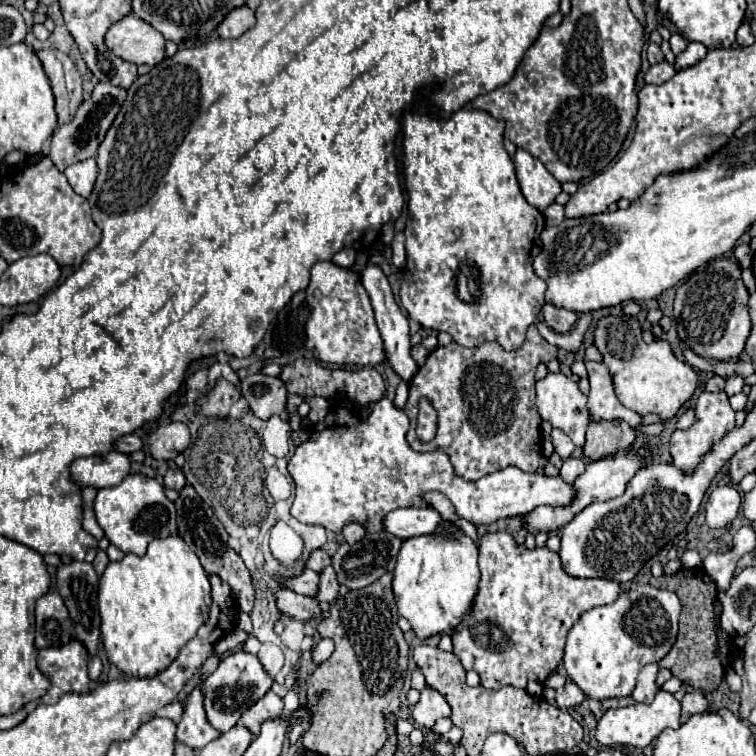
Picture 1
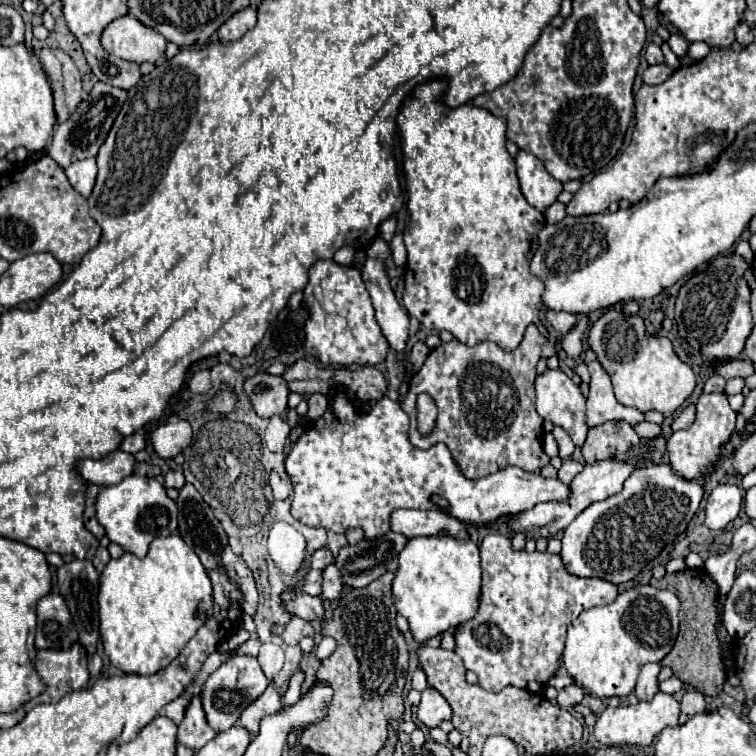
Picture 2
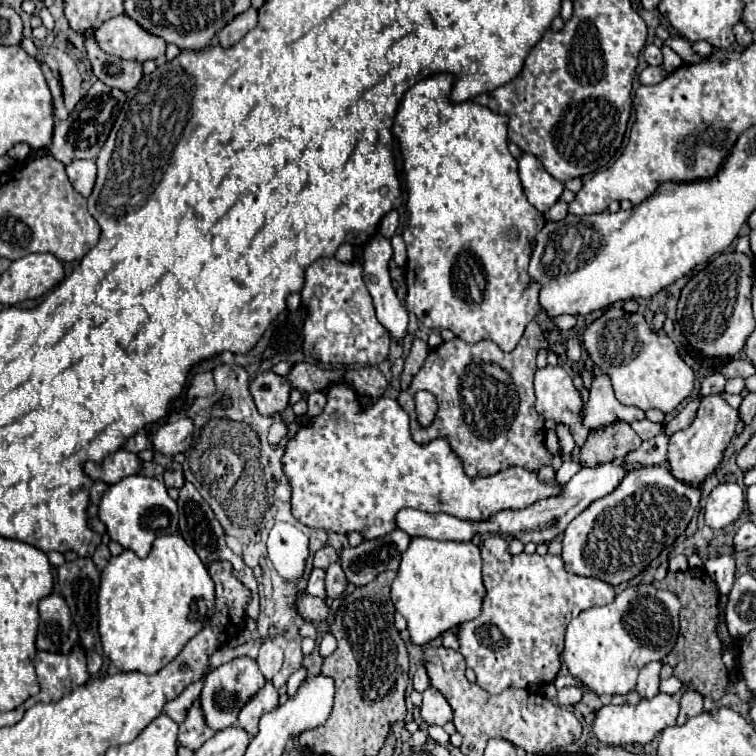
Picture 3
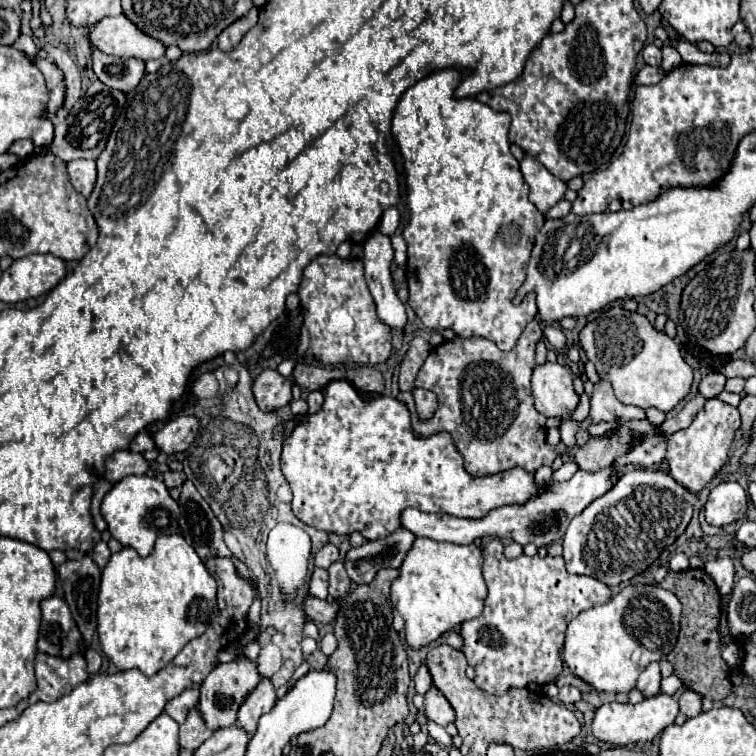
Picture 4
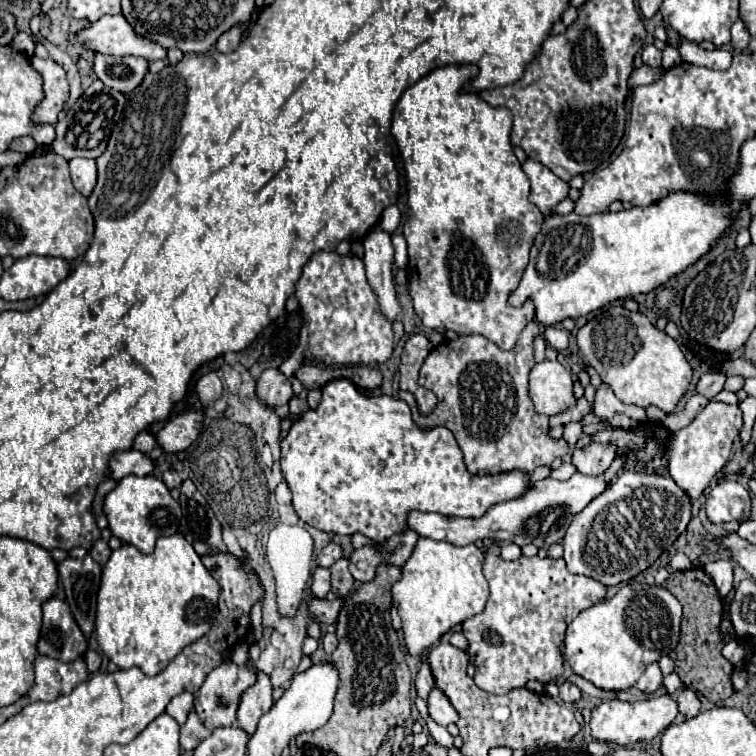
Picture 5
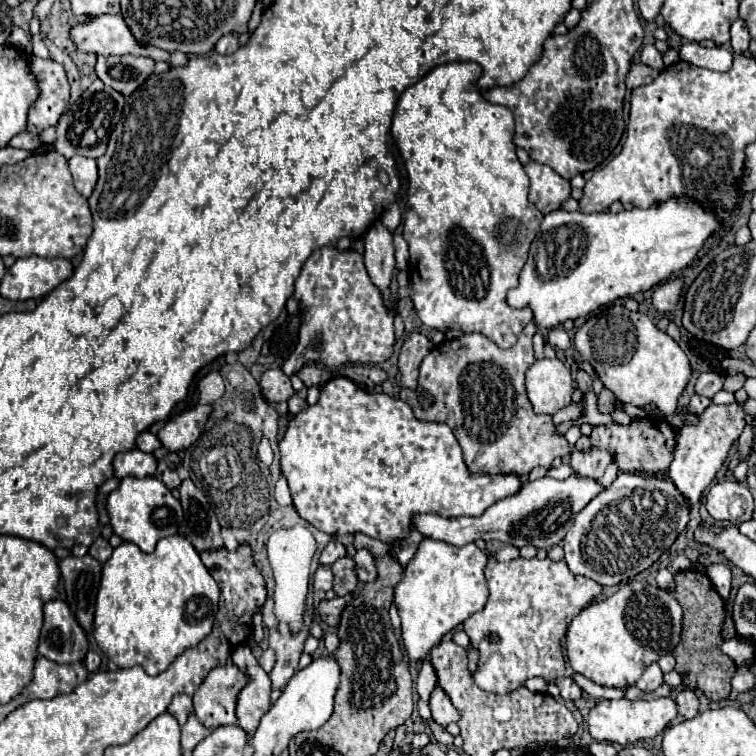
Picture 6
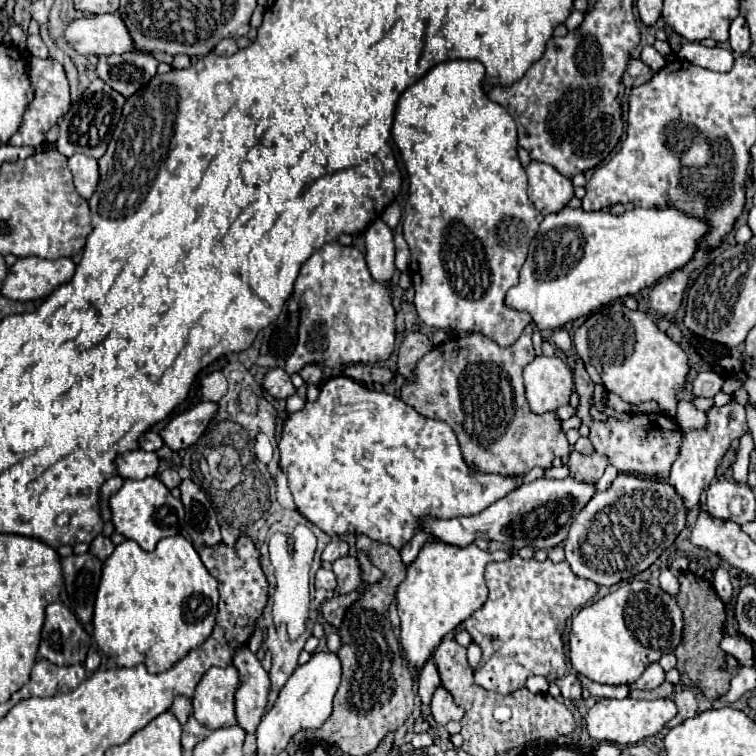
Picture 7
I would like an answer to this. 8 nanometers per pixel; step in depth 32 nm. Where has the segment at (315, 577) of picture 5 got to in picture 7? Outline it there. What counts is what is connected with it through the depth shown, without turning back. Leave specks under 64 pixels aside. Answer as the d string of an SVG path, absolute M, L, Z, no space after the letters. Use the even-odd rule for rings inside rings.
M322 566L318 572L316 572L316 582L314 582L316 588L324 588L324 590L334 590L336 586L336 576L334 572L328 568L328 566Z

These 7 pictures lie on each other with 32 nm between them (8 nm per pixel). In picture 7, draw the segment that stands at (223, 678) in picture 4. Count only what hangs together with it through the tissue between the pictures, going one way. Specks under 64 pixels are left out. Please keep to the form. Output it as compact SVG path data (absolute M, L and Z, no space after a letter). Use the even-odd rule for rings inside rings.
M234 664L226 668L210 668L196 686L194 716L200 724L214 730L236 724L234 692L240 686L240 674Z

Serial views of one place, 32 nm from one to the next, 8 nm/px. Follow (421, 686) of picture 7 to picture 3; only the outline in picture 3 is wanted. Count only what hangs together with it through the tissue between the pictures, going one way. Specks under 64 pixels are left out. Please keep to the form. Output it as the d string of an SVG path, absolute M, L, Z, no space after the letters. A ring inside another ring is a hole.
M422 666L416 670L416 674L414 674L414 678L412 678L412 684L414 684L414 690L418 690L418 692L424 692L424 690L430 686L428 674L426 674L426 670L424 670Z

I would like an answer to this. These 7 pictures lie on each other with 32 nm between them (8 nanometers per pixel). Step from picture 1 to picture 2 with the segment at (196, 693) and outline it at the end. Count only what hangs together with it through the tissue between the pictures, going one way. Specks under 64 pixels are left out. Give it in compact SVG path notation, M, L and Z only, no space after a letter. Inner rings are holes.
M194 694L190 698L188 708L186 708L184 720L178 724L178 742L192 748L192 750L200 750L216 734L218 732L214 728L210 728L210 724L206 722L206 714L202 708L200 694Z

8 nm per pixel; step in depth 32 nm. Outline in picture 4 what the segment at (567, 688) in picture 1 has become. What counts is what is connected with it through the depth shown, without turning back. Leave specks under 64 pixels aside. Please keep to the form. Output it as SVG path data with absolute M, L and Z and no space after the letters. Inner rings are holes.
M562 686L562 688L560 688L558 700L560 700L562 704L576 704L580 698L582 698L582 692L580 692L578 688L574 688L574 686Z

